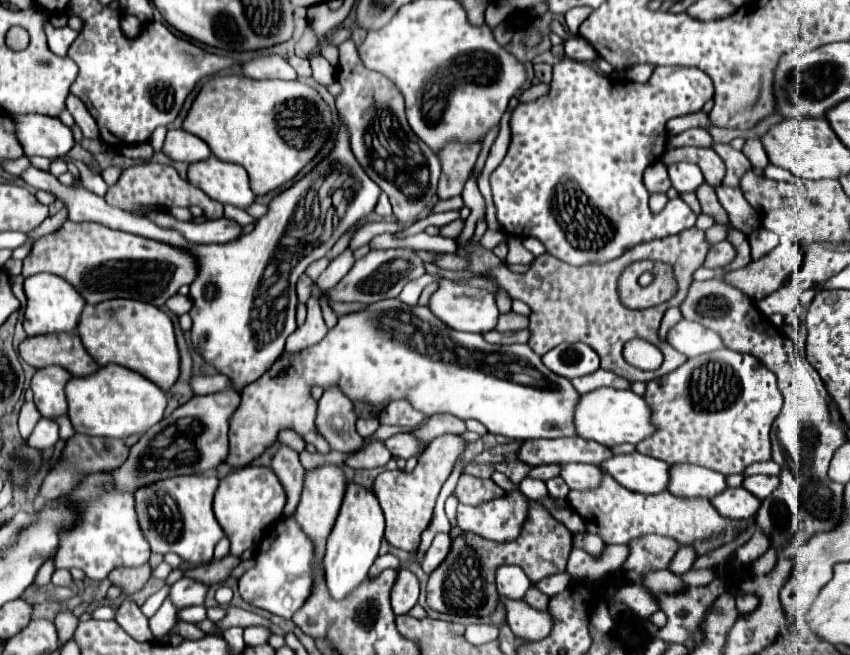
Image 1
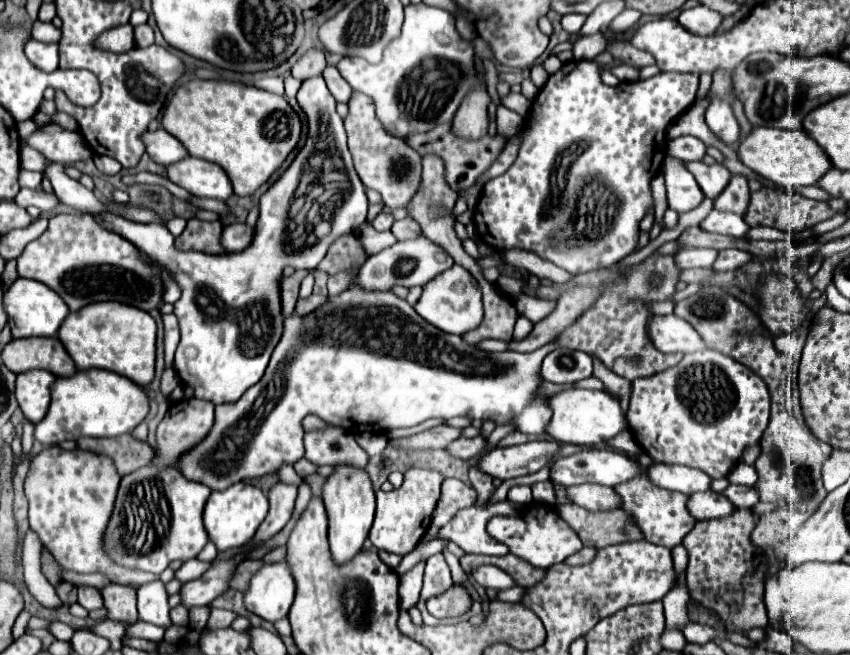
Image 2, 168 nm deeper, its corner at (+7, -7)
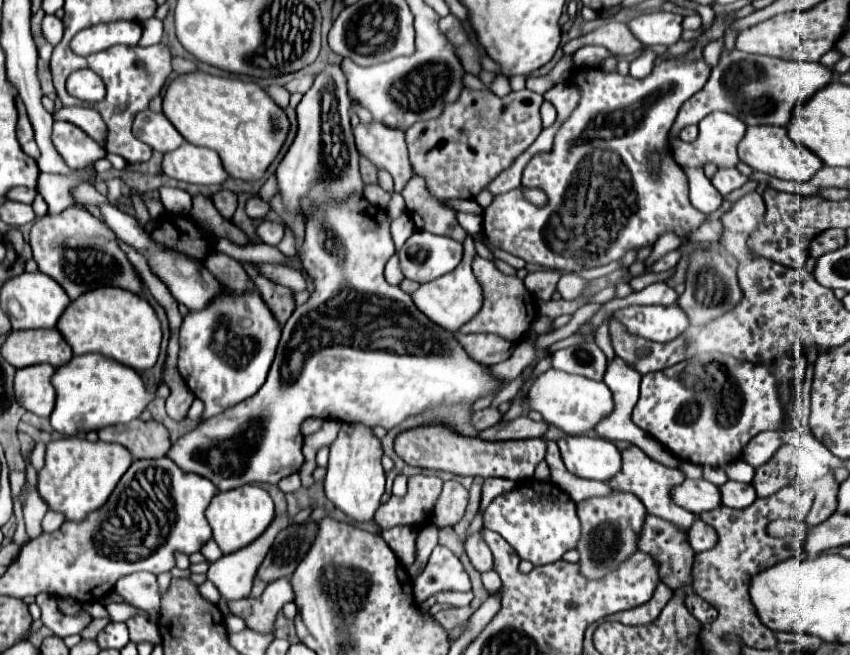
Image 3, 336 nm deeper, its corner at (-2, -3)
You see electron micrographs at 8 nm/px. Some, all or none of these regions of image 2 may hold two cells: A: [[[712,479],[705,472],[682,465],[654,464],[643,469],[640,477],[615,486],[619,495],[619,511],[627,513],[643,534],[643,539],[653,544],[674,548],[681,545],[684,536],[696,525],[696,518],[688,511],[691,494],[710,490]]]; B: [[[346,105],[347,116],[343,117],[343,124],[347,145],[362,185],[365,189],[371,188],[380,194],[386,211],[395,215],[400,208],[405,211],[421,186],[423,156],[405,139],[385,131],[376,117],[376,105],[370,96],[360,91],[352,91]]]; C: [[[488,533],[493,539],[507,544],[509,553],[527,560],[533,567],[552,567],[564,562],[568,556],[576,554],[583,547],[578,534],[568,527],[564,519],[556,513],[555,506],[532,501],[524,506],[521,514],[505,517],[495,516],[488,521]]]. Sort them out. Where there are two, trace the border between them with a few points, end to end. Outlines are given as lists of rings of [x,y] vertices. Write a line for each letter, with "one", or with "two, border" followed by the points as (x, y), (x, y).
A: two, border (647, 469), (646, 475), (654, 485), (672, 491), (679, 491), (688, 496)
B: one
C: one

